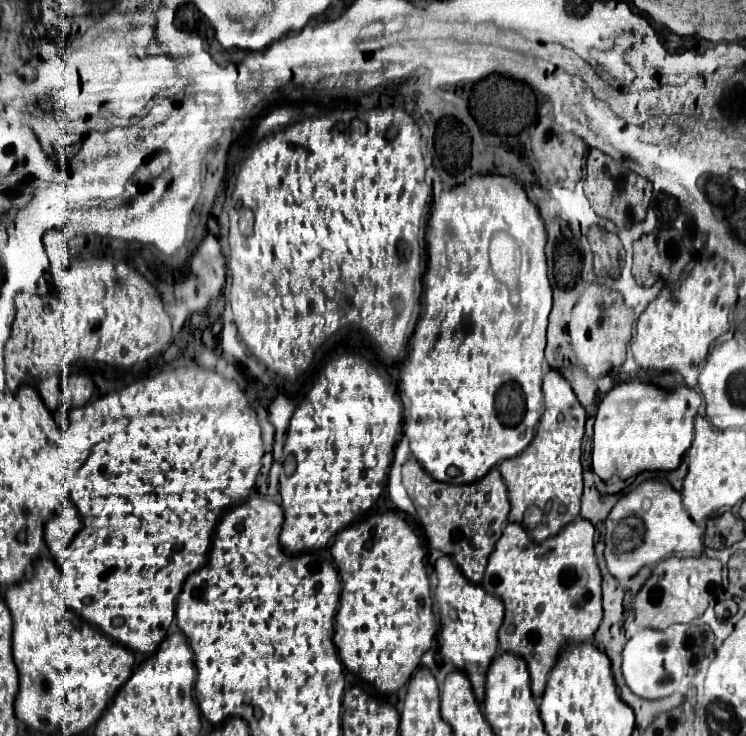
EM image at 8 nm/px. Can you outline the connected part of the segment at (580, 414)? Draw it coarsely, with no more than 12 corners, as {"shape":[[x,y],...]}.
{"shape":[[546,370],[532,444],[498,464],[536,542],[580,514],[586,412],[560,370]]}

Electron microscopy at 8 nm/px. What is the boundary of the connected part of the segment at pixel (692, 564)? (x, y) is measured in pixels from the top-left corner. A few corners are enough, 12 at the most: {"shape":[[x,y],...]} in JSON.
{"shape":[[708,556],[652,566],[634,596],[640,628],[666,630],[722,594]]}

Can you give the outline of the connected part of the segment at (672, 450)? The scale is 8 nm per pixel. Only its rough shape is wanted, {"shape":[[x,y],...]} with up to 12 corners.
{"shape":[[616,384],[598,404],[600,478],[674,470],[698,390]]}

